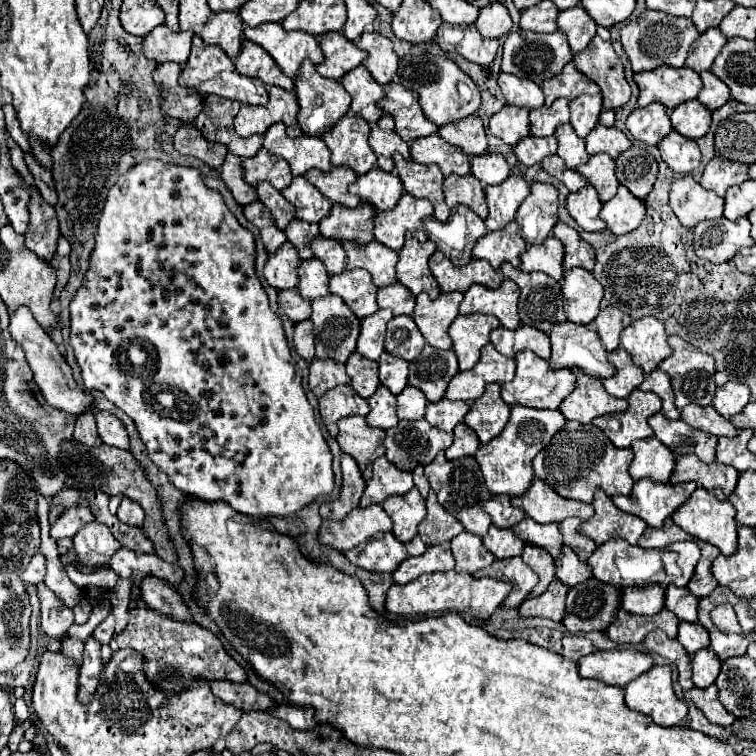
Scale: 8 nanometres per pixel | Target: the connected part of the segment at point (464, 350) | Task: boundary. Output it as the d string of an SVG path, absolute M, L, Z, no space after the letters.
M457 315L449 327L453 339L453 351L459 359L459 371L473 369L479 361L481 347L489 341L489 333L499 327L499 319L493 315Z

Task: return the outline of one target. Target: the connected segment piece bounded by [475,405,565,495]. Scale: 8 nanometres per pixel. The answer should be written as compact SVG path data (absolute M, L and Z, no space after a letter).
M513 405L511 417L509 417L503 433L497 435L495 439L491 439L487 445L481 445L475 453L475 459L483 471L483 479L485 479L489 493L493 493L493 495L499 495L499 493L523 495L523 491L527 491L527 487L531 487L533 457L543 447L547 447L547 443L551 441L555 431L559 431L559 427L563 427L563 423L565 423L565 417L557 409L541 411L541 409L523 407L523 405Z

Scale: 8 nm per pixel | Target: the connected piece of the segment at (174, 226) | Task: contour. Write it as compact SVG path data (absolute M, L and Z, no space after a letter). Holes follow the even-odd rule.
M155 159L135 165L127 175L119 177L119 183L111 187L103 215L99 219L95 235L95 251L91 255L91 267L81 291L69 305L71 309L71 345L77 363L83 373L83 383L87 389L101 391L113 405L125 411L137 425L137 431L147 447L153 463L169 475L169 481L187 495L195 495L203 501L223 501L235 511L259 517L287 517L295 511L307 507L321 495L333 491L333 469L331 451L323 439L323 433L315 421L313 407L309 405L301 381L295 379L293 357L281 327L281 319L271 311L267 293L255 275L255 239L239 225L235 215L227 209L223 197L217 191L205 187L201 173L191 167L165 165ZM161 391L181 391L185 397L175 397L173 407L159 403L157 393Z

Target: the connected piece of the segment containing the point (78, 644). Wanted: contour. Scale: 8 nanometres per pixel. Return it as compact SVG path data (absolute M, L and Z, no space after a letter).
M65 637L61 653L71 657L75 663L81 663L81 659L83 659L83 641L73 639L73 637Z

